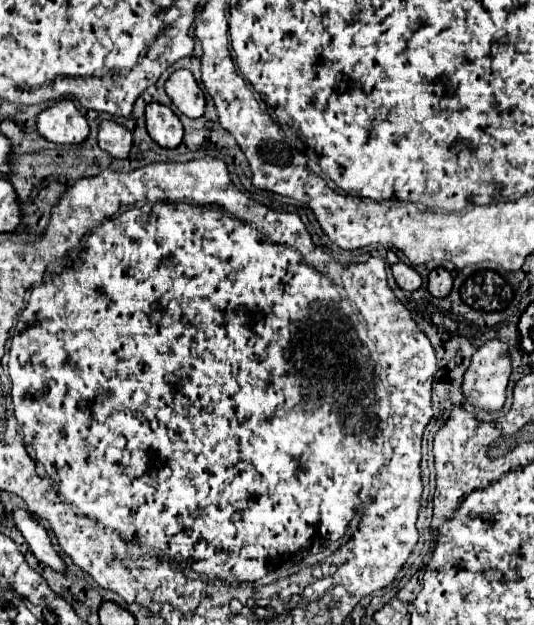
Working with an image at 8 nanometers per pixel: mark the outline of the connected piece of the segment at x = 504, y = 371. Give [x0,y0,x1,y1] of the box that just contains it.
[464,339,512,411]

